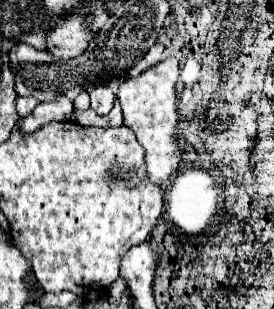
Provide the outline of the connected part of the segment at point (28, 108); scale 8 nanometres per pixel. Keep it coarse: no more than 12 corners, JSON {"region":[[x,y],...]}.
{"region":[[18,98],[16,110],[24,118],[38,106],[36,98]]}

